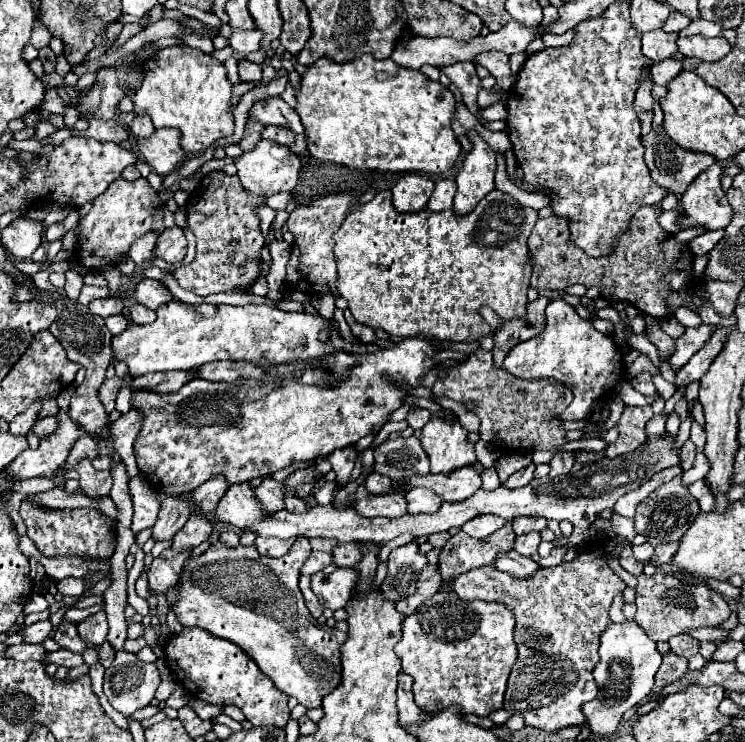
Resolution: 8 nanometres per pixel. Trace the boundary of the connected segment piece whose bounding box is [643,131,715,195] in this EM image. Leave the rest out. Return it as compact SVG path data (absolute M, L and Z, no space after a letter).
M651 131L643 139L643 147L645 163L651 171L653 181L675 195L683 195L699 173L715 165L713 155L685 151L675 145L665 133L655 135Z

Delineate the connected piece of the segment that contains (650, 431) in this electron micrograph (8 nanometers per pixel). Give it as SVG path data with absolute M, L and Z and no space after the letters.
M663 413L655 415L647 423L647 435L661 435L661 433L665 433L665 423L667 423L667 415L663 415Z

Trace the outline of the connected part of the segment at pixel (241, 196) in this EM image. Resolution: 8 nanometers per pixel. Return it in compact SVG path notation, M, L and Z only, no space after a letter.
M211 171L201 177L199 187L189 195L185 205L189 229L197 237L197 255L189 265L181 265L173 271L175 281L195 293L239 293L249 291L251 285L261 277L261 249L265 245L259 229L257 209L267 205L265 195L255 195L243 189L241 181L223 171Z

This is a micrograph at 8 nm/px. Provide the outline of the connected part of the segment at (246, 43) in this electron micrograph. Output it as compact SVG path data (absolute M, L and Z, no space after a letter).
M255 29L255 31L233 31L229 45L233 47L235 53L249 55L249 53L261 49L261 39L263 39L263 31L259 31L259 29Z

